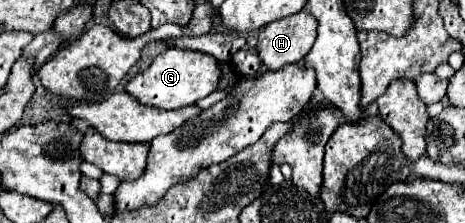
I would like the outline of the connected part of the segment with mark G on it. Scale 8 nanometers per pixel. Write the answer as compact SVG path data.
M167 48L163 50L143 72L135 74L127 84L125 92L137 98L137 102L159 108L159 110L177 110L181 106L191 106L197 100L205 98L217 88L221 70L213 56L193 50L181 50L181 48Z

